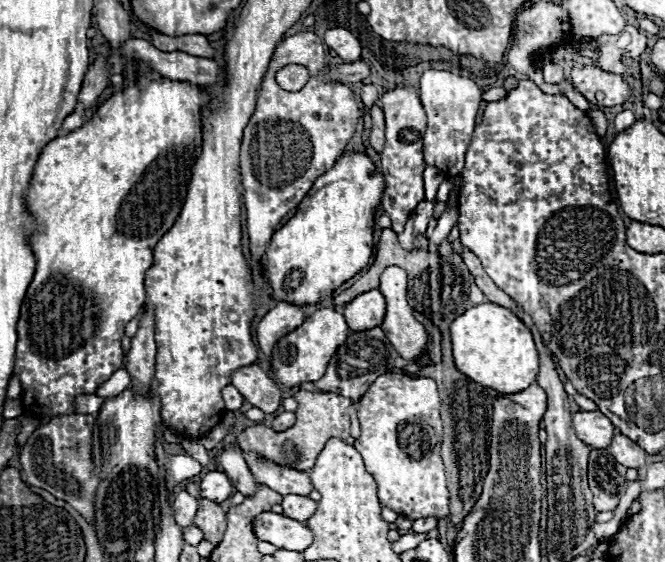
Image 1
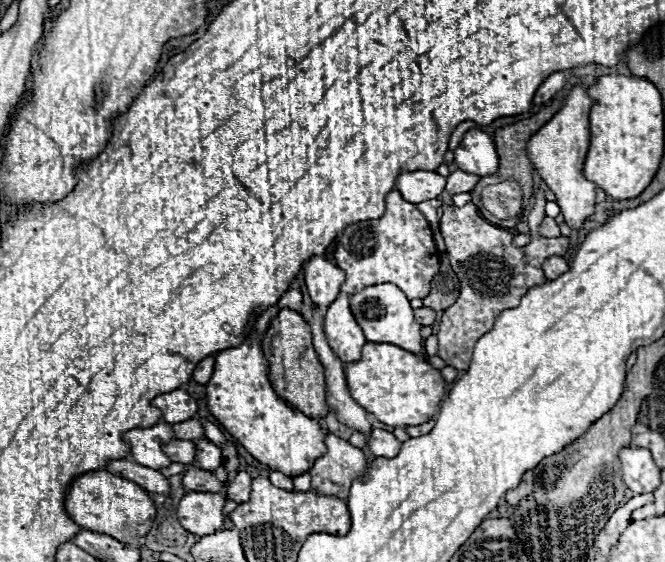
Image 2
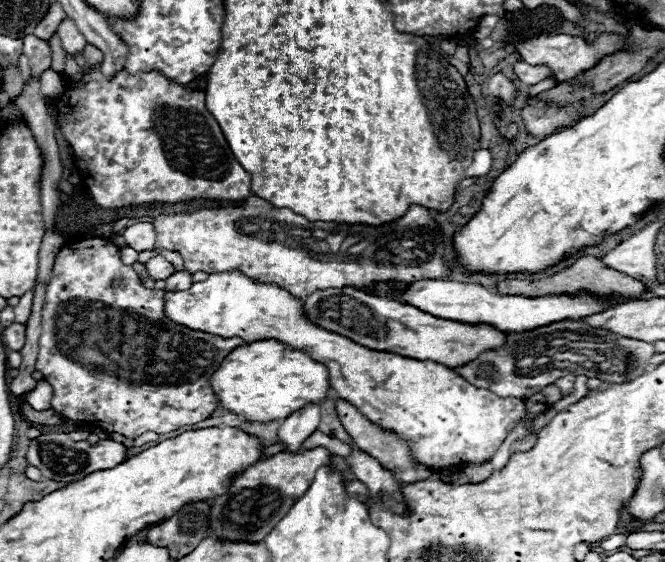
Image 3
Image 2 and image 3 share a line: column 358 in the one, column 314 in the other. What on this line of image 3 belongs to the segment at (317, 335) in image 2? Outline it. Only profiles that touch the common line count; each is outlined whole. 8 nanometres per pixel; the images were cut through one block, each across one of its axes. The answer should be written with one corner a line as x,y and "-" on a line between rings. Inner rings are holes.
308,404
300,412
288,416
278,430
278,444
284,446
284,452
298,452
302,442
316,432
320,424
320,406

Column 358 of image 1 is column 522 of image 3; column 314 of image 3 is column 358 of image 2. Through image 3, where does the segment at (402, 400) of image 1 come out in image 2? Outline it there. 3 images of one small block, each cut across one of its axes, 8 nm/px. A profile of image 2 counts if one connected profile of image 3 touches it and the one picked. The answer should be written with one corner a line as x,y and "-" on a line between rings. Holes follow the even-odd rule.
340,294
326,308
326,314
324,314
326,340
328,340
330,348
334,350
334,354
346,364
360,360
362,346
366,344
364,332
356,324
356,320
350,312
348,298
350,298
348,294

